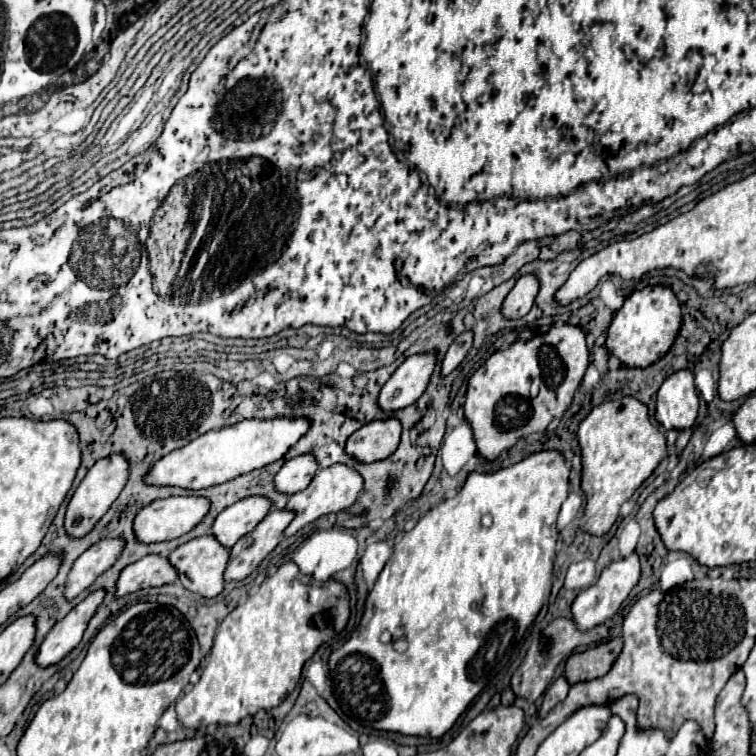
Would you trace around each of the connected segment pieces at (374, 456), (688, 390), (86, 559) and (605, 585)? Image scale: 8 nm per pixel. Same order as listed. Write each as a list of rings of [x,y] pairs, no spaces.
[[[397,419],[371,421],[357,429],[345,445],[345,453],[361,463],[375,463],[389,457],[397,445],[401,435],[401,423]]]
[[[681,369],[665,379],[657,395],[655,419],[669,429],[689,429],[693,427],[699,411],[699,397],[693,383],[693,373]]]
[[[101,539],[91,545],[75,563],[67,575],[65,599],[75,599],[81,591],[85,591],[101,573],[105,573],[119,557],[123,549],[121,539]]]
[[[631,553],[629,557],[619,559],[619,561],[613,561],[611,565],[607,565],[607,567],[601,571],[599,581],[597,581],[595,585],[591,585],[589,589],[583,589],[583,591],[575,597],[575,601],[573,601],[573,605],[571,605],[573,621],[577,623],[577,627],[589,631],[589,629],[605,623],[607,619],[611,619],[611,617],[619,611],[621,603],[627,599],[627,595],[631,593],[631,589],[637,585],[639,573],[641,573],[641,567],[639,567],[639,557],[637,557],[637,553]]]

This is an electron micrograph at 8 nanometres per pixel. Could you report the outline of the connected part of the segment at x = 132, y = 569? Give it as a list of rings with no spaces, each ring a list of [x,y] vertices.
[[[147,555],[131,565],[127,565],[117,579],[115,597],[123,597],[127,593],[135,593],[139,589],[147,587],[159,587],[165,583],[175,583],[177,571],[169,565],[167,557],[159,555]]]

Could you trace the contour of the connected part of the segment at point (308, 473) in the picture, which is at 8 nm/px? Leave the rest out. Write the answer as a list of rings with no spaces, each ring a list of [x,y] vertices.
[[[311,455],[293,457],[293,459],[285,461],[285,465],[275,475],[275,479],[273,479],[275,489],[285,495],[299,493],[311,483],[311,479],[315,477],[317,471],[319,471],[319,463]]]

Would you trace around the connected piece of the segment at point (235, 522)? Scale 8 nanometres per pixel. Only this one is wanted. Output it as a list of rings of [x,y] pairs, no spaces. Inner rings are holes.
[[[247,497],[225,507],[213,521],[211,533],[225,547],[231,549],[243,535],[253,531],[269,513],[271,503],[265,497]]]

